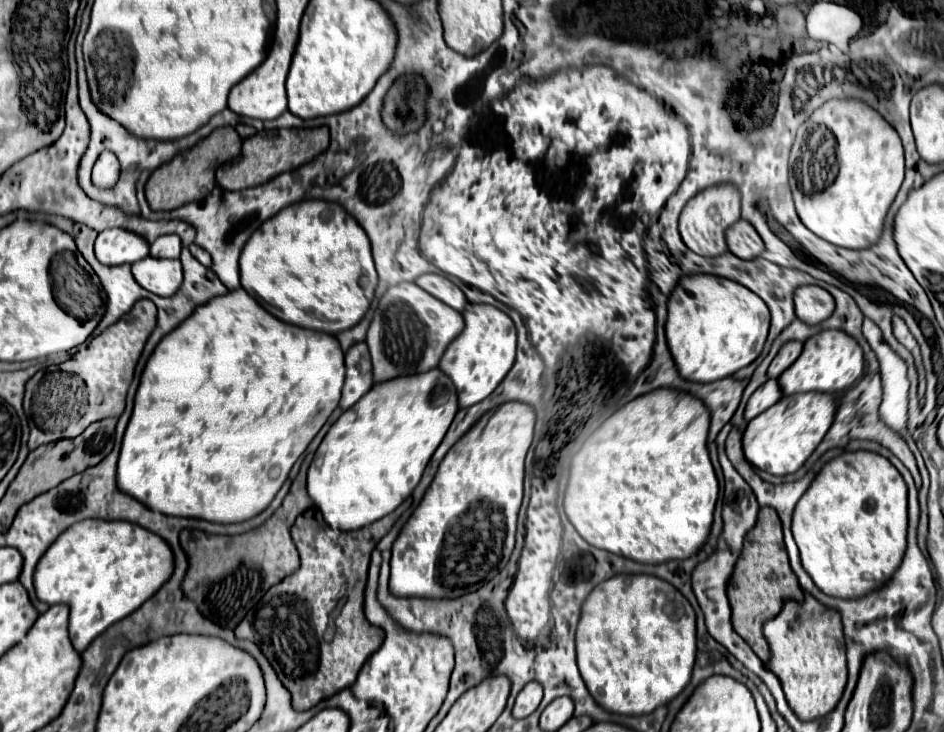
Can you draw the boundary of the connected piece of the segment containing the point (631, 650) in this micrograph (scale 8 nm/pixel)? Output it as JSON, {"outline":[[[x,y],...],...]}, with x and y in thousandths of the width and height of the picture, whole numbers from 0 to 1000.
{"outline":[[[651,786],[639,796],[635,796],[624,816],[618,824],[615,832],[615,846],[613,846],[613,857],[611,857],[611,908],[613,917],[618,919],[618,930],[626,947],[626,952],[641,969],[647,974],[656,974],[656,977],[688,977],[692,974],[696,966],[707,963],[713,958],[713,952],[717,952],[732,930],[732,919],[734,919],[734,908],[736,908],[736,895],[738,895],[738,859],[736,859],[736,835],[730,827],[730,821],[707,794],[692,788],[692,786]]]}

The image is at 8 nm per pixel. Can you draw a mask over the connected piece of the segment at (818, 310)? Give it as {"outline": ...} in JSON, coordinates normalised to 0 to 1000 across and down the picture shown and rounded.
{"outline":[[[855,389],[853,395],[842,398],[842,430],[855,444],[868,444],[874,436],[880,433],[885,422],[882,406],[865,392],[865,389]]]}

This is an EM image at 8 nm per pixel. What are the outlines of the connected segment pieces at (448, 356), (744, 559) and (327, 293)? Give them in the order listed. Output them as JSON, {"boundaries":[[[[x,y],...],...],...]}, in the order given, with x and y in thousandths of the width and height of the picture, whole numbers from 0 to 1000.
{"boundaries":[[[[495,414],[490,433],[493,433],[493,449],[482,466],[478,466],[478,471],[469,482],[465,504],[480,520],[486,537],[486,556],[495,559],[516,545],[543,501],[548,455],[543,439],[522,417]]],[[[806,693],[802,717],[793,725],[787,755],[779,772],[779,783],[772,791],[770,813],[772,813],[772,824],[774,824],[774,835],[776,835],[776,840],[774,840],[776,859],[793,878],[793,884],[802,892],[802,898],[808,906],[815,906],[817,889],[815,889],[815,878],[810,876],[810,867],[808,867],[810,848],[815,848],[827,837],[832,818],[842,818],[844,824],[849,824],[853,816],[853,810],[849,807],[844,788],[836,772],[836,758],[834,758],[832,742],[829,742],[827,709],[823,706],[823,701],[817,693]]],[[[336,272],[306,280],[304,286],[298,286],[298,291],[281,302],[281,307],[276,307],[276,313],[272,313],[260,332],[253,351],[253,373],[255,392],[289,433],[321,449],[342,452],[349,458],[368,452],[385,436],[401,387],[389,318],[361,280]]]]}

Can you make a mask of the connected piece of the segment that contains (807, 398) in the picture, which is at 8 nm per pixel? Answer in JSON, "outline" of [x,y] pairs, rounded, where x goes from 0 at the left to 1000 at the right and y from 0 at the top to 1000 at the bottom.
{"outline":[[[846,537],[829,542],[810,564],[793,575],[787,592],[787,619],[791,630],[802,641],[825,652],[846,643],[880,586],[885,561],[885,545],[878,537]]]}

